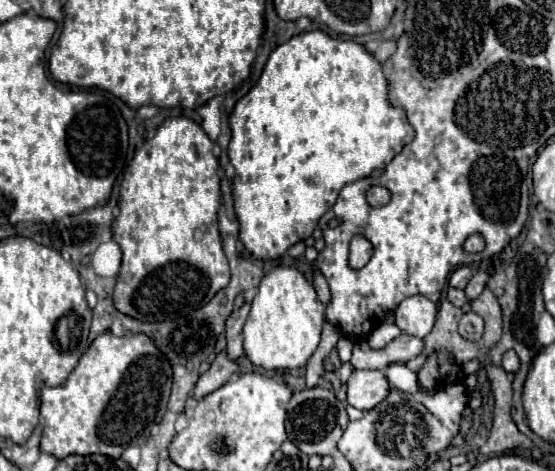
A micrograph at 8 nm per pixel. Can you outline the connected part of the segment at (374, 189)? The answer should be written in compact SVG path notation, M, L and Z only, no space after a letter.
M372 186L366 193L367 202L372 207L380 207L390 201L390 192L382 186Z

